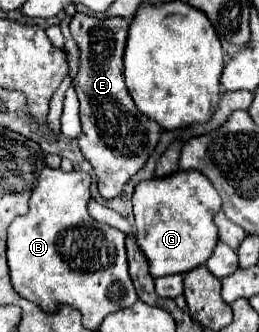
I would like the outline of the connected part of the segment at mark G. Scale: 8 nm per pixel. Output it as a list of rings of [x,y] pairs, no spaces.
[[[197,170],[171,174],[169,178],[153,178],[139,182],[133,194],[133,214],[137,224],[137,244],[149,260],[153,278],[185,274],[201,266],[213,254],[219,242],[213,216],[221,210],[221,196]]]

